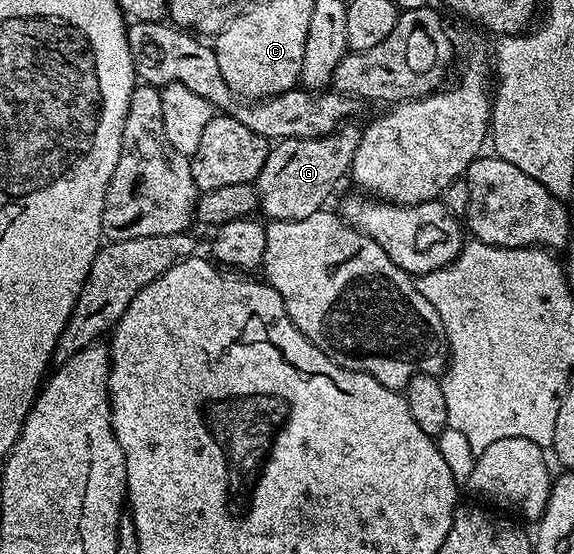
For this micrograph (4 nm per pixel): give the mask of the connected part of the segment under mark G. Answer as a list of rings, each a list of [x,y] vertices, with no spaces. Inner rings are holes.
[[[346,122],[331,134],[302,140],[279,140],[270,147],[267,162],[257,175],[255,187],[262,217],[274,220],[302,220],[322,211],[329,195],[353,167],[355,150],[361,145],[362,129]]]

